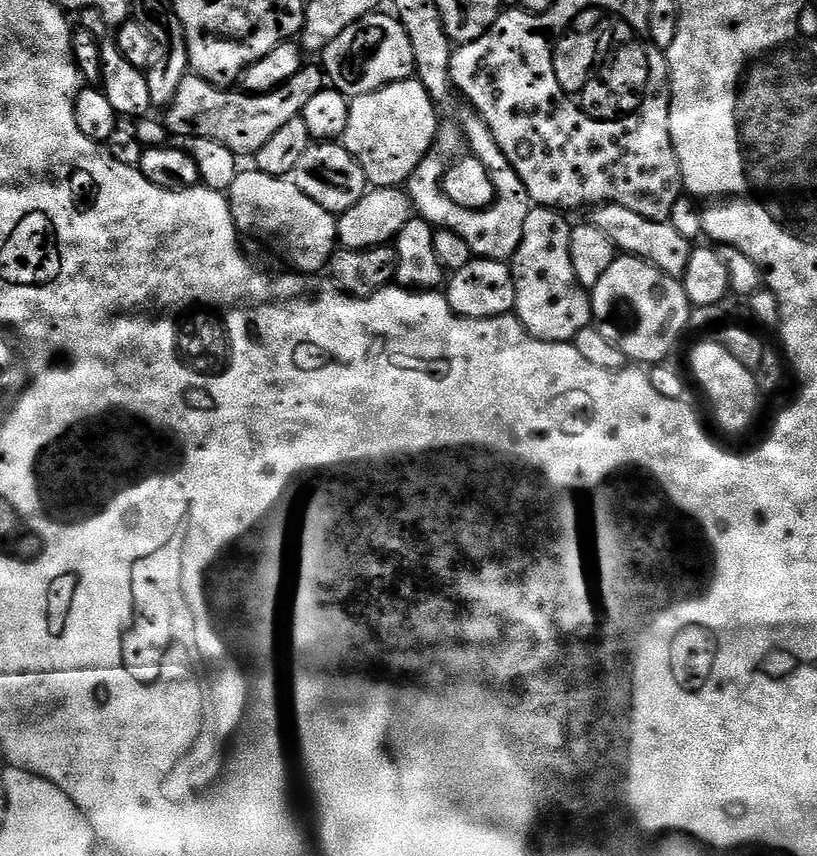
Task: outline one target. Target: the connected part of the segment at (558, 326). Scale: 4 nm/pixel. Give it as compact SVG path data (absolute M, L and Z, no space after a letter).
M534 206L526 214L526 226L522 226L522 242L515 256L511 257L512 277L516 291L514 315L533 336L549 340L552 344L566 344L575 341L580 330L593 323L592 298L589 289L574 272L574 258L570 256L570 234L573 225L563 211L552 206Z

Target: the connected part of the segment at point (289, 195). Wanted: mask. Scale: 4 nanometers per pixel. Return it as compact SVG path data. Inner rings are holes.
M259 170L252 172L237 171L232 185L226 189L228 205L237 229L247 234L252 231L254 235L269 240L276 248L284 251L284 256L293 264L295 271L300 274L320 274L329 267L333 252L338 248L336 235L337 217L310 198L295 182L283 176L271 176Z

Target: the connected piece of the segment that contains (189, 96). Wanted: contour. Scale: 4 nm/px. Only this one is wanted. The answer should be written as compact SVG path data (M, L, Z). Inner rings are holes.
M320 66L300 68L298 74L294 74L294 78L290 78L280 88L255 94L243 90L232 92L236 90L211 84L198 75L189 74L182 78L182 84L166 109L168 128L177 132L181 138L214 138L225 144L231 152L241 157L251 157L262 150L262 146L266 146L266 142L270 142L270 138L274 138L274 134L278 134L278 130L282 130L290 118L301 115L306 102L310 102L310 98L314 98L314 94L321 92L325 86L326 73Z

